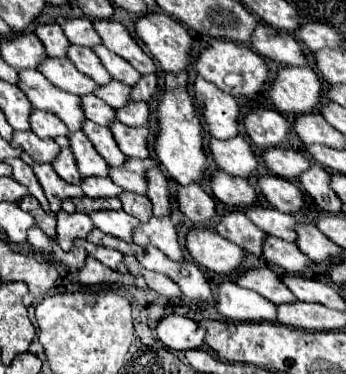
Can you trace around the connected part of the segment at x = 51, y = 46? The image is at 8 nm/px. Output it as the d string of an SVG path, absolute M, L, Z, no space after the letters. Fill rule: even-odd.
M49 24L49 26L37 26L35 30L37 38L43 42L43 46L47 48L47 54L51 58L65 58L67 56L67 36L63 34L59 24Z

